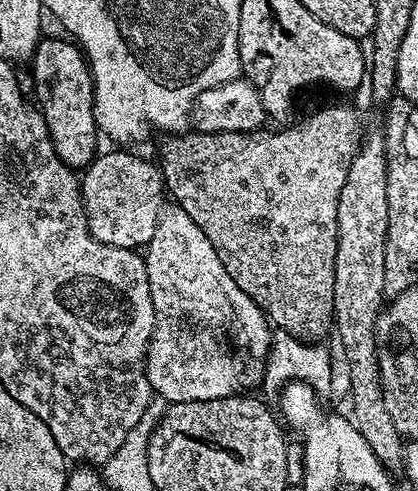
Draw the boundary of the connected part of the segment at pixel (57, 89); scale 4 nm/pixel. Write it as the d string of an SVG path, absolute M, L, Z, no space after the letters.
M43 38L32 56L32 70L34 73L34 99L44 121L48 125L48 133L56 153L60 157L63 168L85 169L94 162L99 154L98 139L100 132L98 122L94 120L94 77L90 73L90 65L79 44L69 38Z

